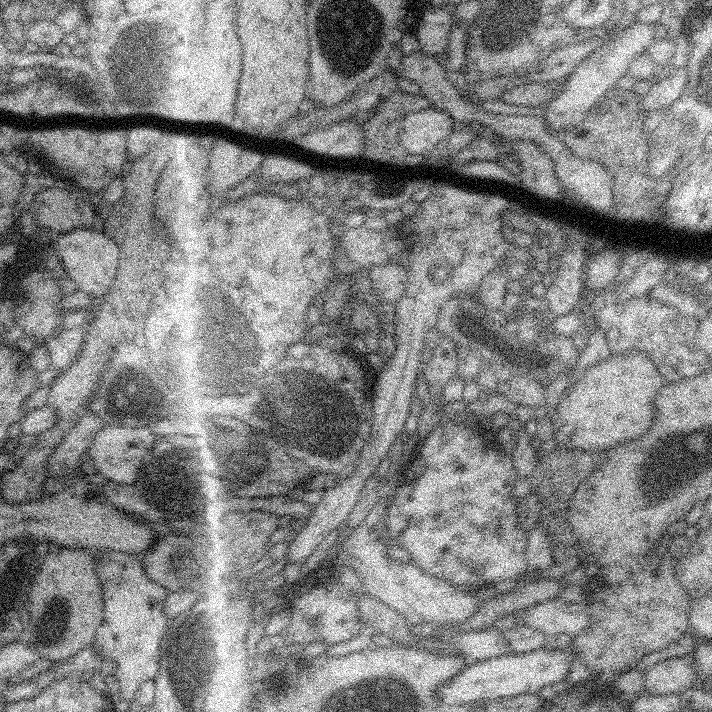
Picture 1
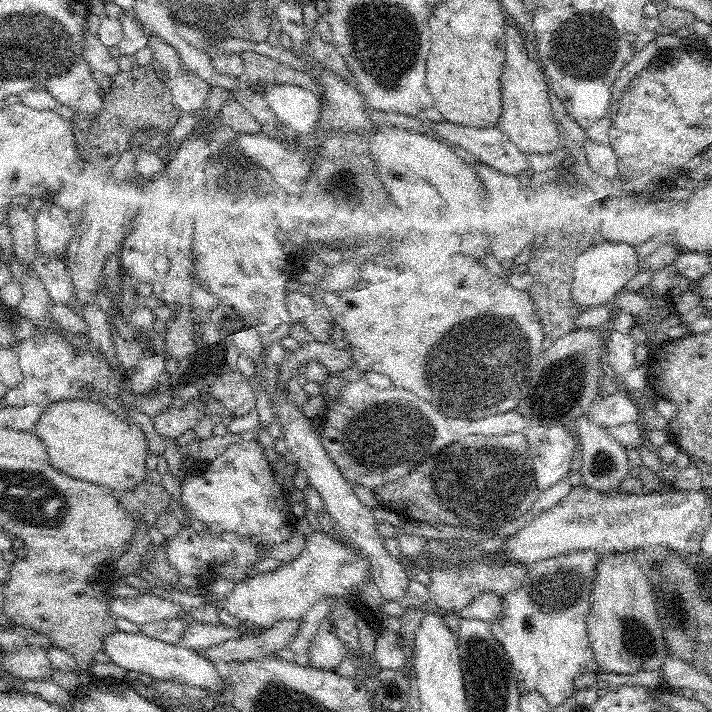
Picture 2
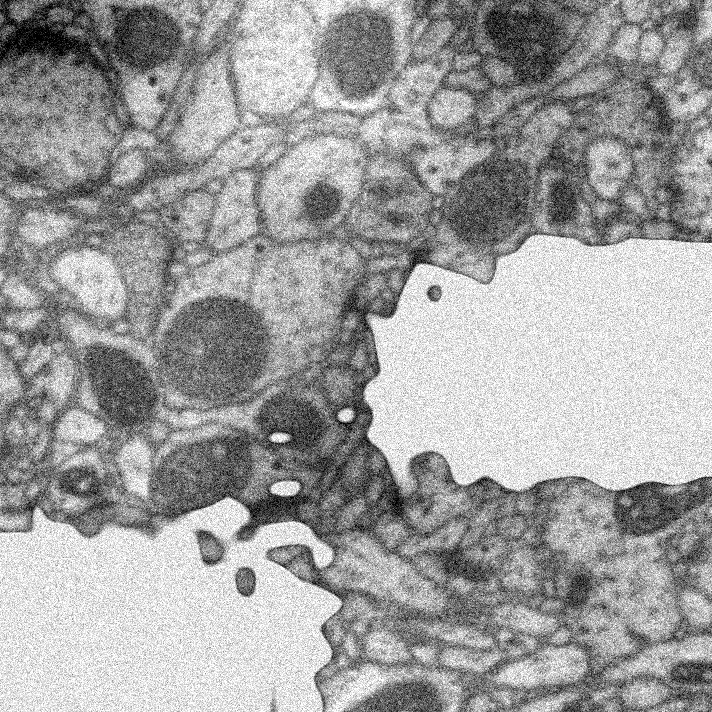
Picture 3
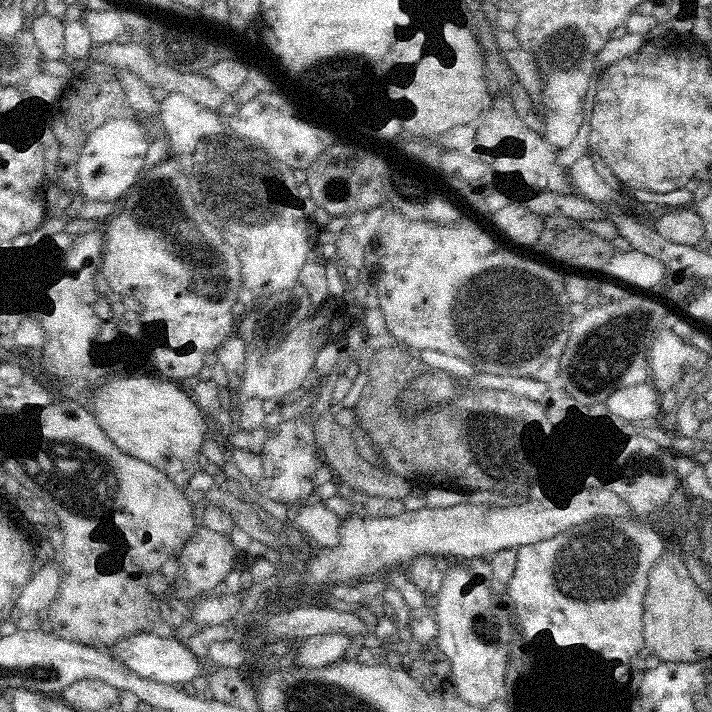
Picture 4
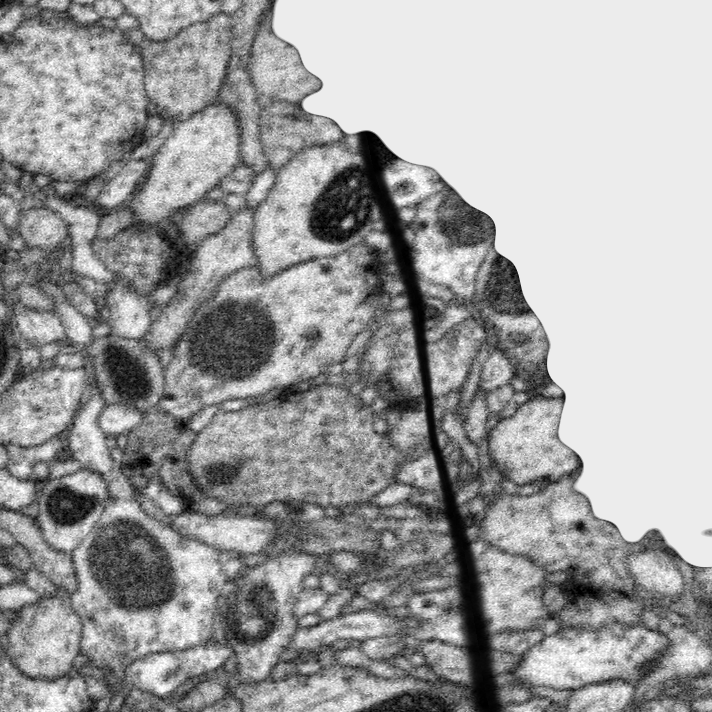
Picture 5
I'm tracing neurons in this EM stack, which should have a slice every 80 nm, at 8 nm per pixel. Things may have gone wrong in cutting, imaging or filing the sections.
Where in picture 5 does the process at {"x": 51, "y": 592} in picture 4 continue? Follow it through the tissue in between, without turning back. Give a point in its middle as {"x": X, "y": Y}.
{"x": 653, "y": 571}

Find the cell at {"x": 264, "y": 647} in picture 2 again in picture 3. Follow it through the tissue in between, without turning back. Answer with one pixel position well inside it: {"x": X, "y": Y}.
{"x": 478, "y": 662}

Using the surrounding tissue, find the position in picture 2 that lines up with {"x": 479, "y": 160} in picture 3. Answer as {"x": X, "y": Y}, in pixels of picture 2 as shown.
{"x": 258, "y": 150}

